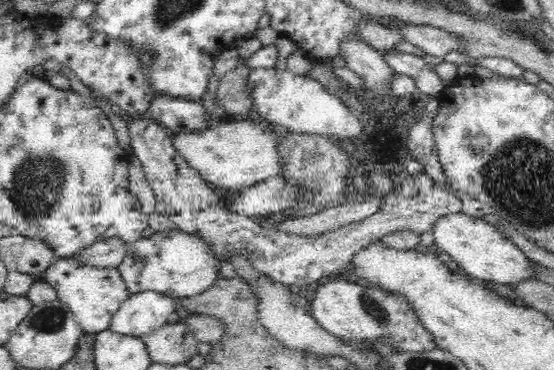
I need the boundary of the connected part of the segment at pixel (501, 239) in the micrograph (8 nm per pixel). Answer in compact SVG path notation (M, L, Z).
M460 211L440 218L432 230L437 247L451 256L456 268L466 271L476 279L511 286L537 279L538 264L518 244L510 240L508 234L501 232L492 223Z

